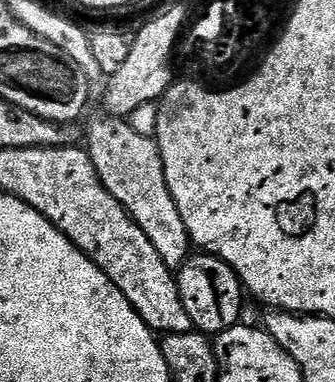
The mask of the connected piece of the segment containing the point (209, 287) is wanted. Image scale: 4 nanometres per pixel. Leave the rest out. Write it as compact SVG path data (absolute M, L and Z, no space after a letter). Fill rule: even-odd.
M191 254L190 258L181 267L177 268L176 278L180 289L180 301L184 301L184 310L188 313L188 317L192 317L192 325L195 331L201 331L203 335L216 337L228 329L239 326L241 319L238 318L242 315L244 288L242 282L238 280L238 274L225 261L218 259L215 255Z

